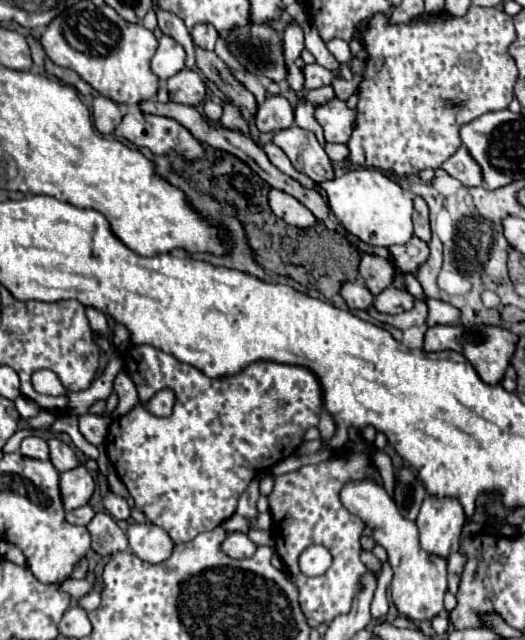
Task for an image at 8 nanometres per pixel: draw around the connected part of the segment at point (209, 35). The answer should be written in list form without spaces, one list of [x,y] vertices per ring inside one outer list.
[[[197,24],[193,26],[191,30],[191,36],[193,36],[193,42],[205,50],[213,50],[215,48],[215,42],[219,38],[215,26],[209,26],[209,24]]]

